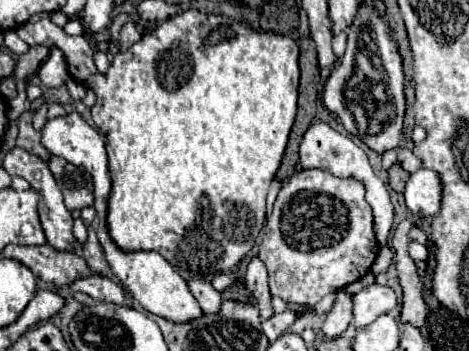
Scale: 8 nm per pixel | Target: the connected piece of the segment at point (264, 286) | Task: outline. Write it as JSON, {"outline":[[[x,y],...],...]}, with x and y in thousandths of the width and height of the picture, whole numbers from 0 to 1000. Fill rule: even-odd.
{"outline":[[[542,732],[533,749],[529,749],[529,772],[525,772],[525,818],[529,829],[542,840],[546,852],[546,869],[554,880],[554,909],[567,915],[584,897],[584,880],[580,880],[580,863],[576,863],[576,829],[571,829],[571,778],[567,778],[567,761],[563,749]]]}

